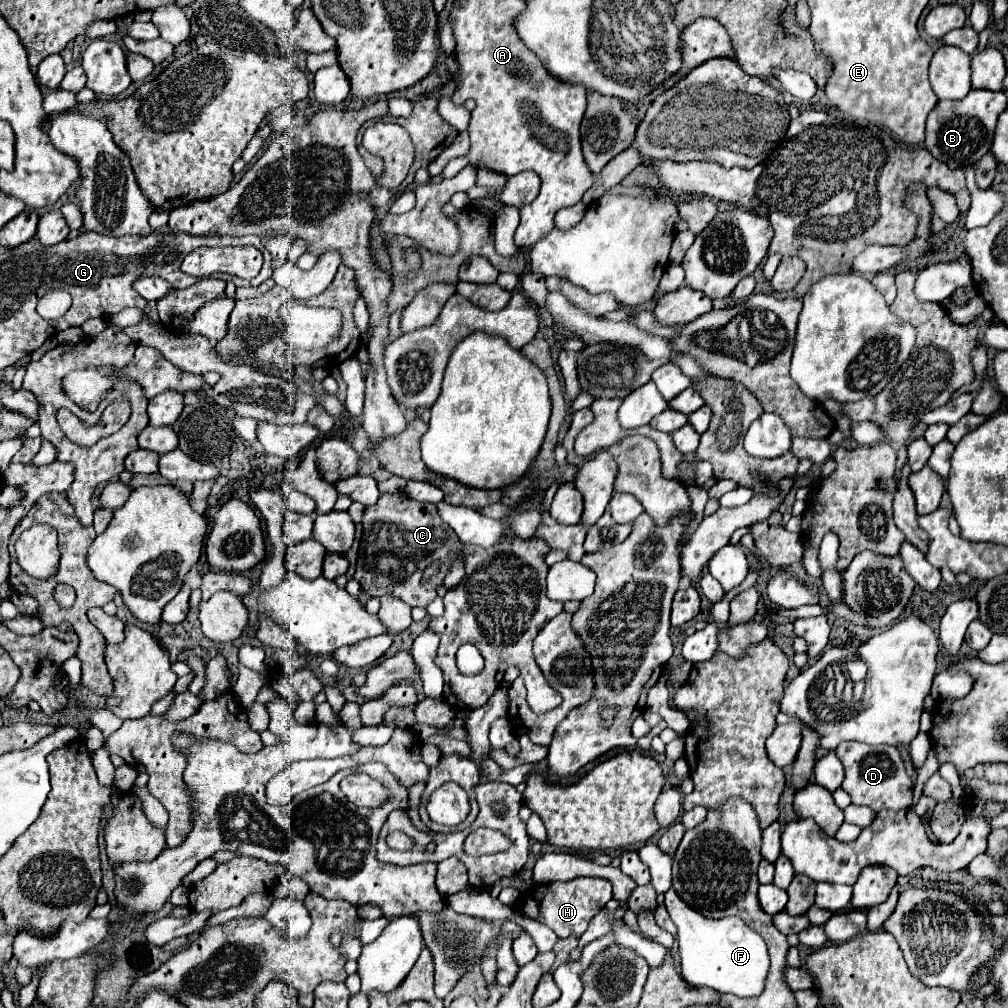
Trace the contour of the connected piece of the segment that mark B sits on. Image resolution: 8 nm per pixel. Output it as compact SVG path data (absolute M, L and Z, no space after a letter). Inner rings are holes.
M972 89L960 101L938 101L926 123L924 147L952 169L968 169L978 163L992 145L996 119L1006 109L1006 95L1002 91Z

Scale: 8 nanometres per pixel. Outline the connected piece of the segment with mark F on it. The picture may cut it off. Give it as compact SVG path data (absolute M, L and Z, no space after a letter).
M672 887L664 897L664 905L678 927L682 979L696 987L712 987L720 993L732 993L738 997L760 995L770 967L764 939L754 933L740 917L708 919L700 915L698 911L688 907Z

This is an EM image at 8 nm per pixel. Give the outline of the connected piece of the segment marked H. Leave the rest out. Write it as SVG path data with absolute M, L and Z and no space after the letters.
M576 877L572 881L566 883L536 883L532 885L528 891L528 895L524 895L524 903L520 905L520 911L530 917L530 919L538 919L540 923L552 927L552 931L558 937L568 937L568 935L576 935L580 937L590 919L612 899L612 883L608 879L600 879L600 877Z

